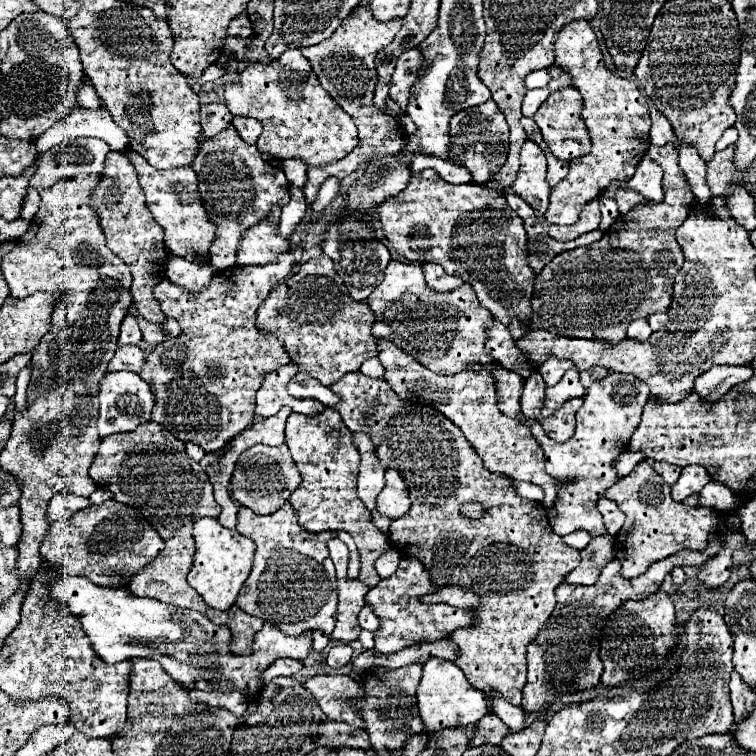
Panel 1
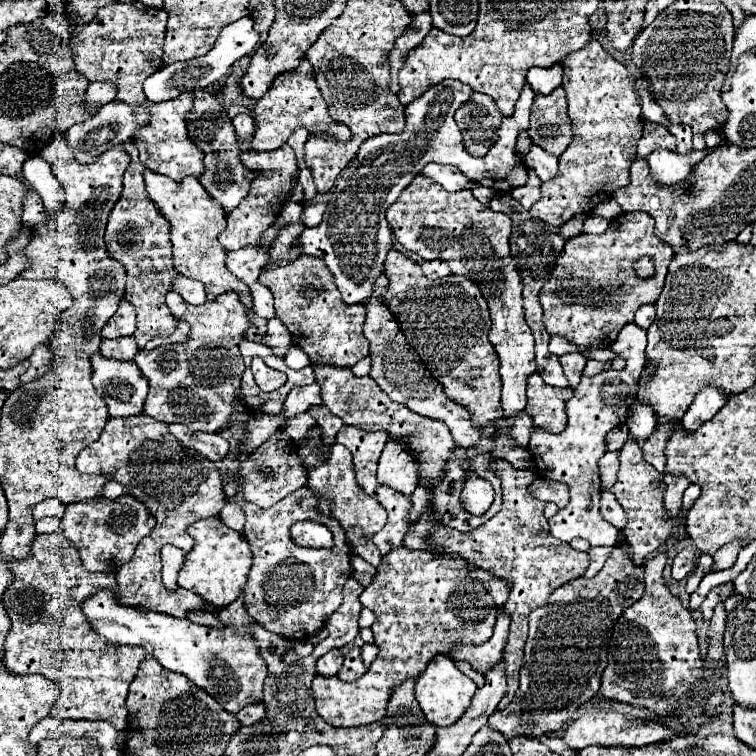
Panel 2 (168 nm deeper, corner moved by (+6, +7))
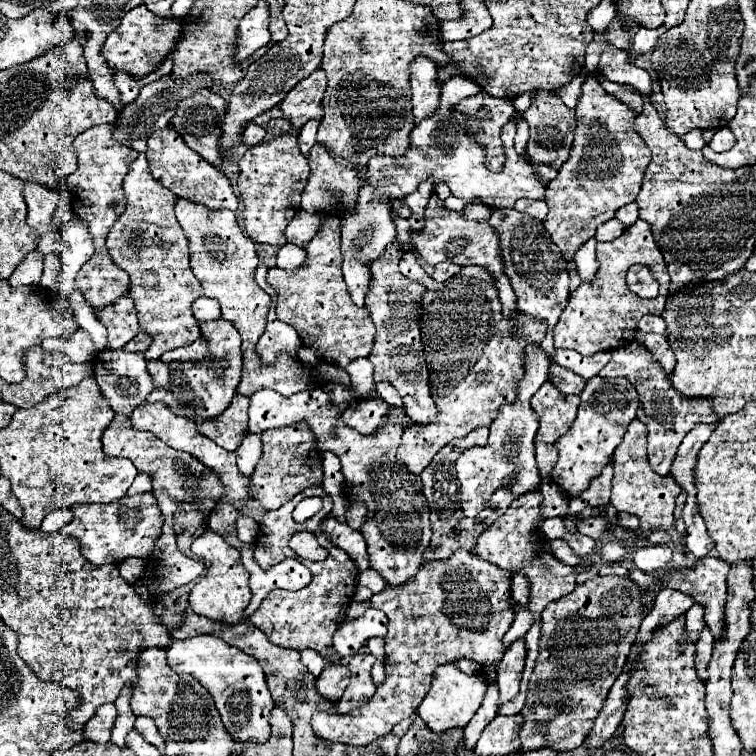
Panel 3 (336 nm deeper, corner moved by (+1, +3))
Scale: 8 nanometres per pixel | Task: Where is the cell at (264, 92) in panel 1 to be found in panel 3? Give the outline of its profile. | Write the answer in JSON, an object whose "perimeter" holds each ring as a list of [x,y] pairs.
{"perimeter":[[[317,69],[313,71],[309,77],[301,79],[287,95],[285,99],[279,103],[279,109],[283,113],[283,117],[289,115],[289,135],[299,135],[301,127],[311,121],[323,119],[323,93],[325,93],[325,71]]]}

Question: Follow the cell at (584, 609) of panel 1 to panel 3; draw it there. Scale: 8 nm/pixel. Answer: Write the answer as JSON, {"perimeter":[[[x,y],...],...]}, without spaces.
{"perimeter":[[[593,575],[571,595],[547,605],[541,613],[541,637],[529,695],[521,711],[521,749],[555,747],[571,751],[591,731],[601,705],[621,675],[627,653],[651,605],[643,603],[641,587],[627,575]]]}

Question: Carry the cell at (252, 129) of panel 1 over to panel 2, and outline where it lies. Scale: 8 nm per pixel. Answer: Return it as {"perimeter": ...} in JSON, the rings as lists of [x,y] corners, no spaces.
{"perimeter":[[[238,115],[232,119],[236,135],[240,139],[250,139],[254,135],[254,119],[250,115]]]}

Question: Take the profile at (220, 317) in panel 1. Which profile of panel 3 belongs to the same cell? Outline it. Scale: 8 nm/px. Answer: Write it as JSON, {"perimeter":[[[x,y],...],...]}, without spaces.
{"perimeter":[[[213,319],[199,325],[201,337],[207,341],[209,355],[199,361],[147,361],[147,371],[153,377],[153,393],[147,397],[151,403],[163,401],[171,413],[187,417],[195,423],[219,417],[237,393],[237,385],[243,371],[241,337],[231,321]]]}

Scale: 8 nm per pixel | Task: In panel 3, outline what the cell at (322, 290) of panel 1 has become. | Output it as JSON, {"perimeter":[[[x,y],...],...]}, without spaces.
{"perimeter":[[[331,217],[321,225],[321,231],[317,231],[317,235],[305,247],[305,265],[295,273],[273,267],[267,273],[267,283],[277,293],[277,317],[295,327],[303,345],[313,349],[321,361],[345,369],[353,359],[369,357],[373,349],[375,325],[367,309],[357,307],[347,293],[341,275],[343,258],[340,246],[340,220],[339,217]]]}

